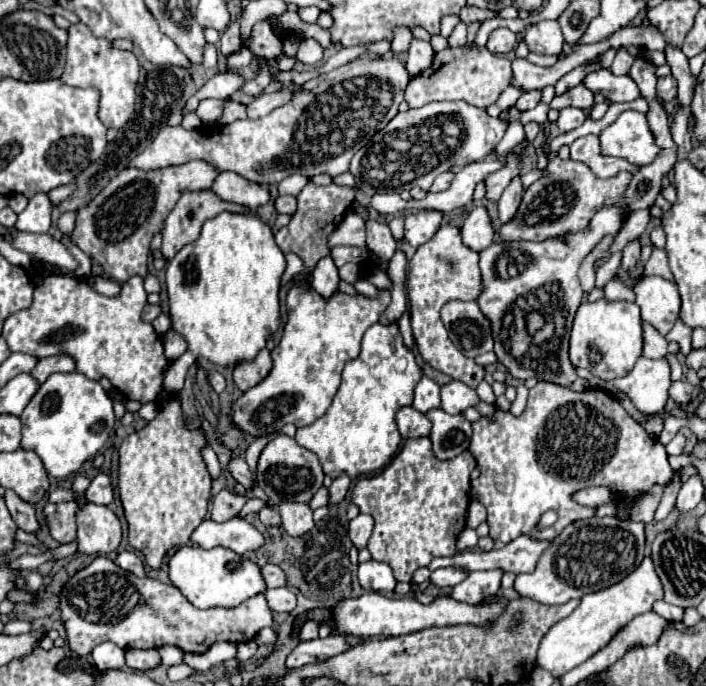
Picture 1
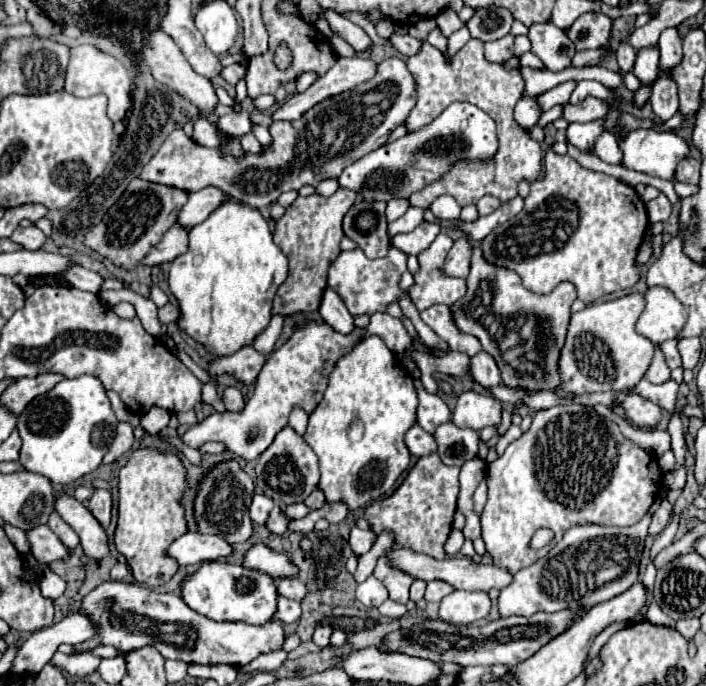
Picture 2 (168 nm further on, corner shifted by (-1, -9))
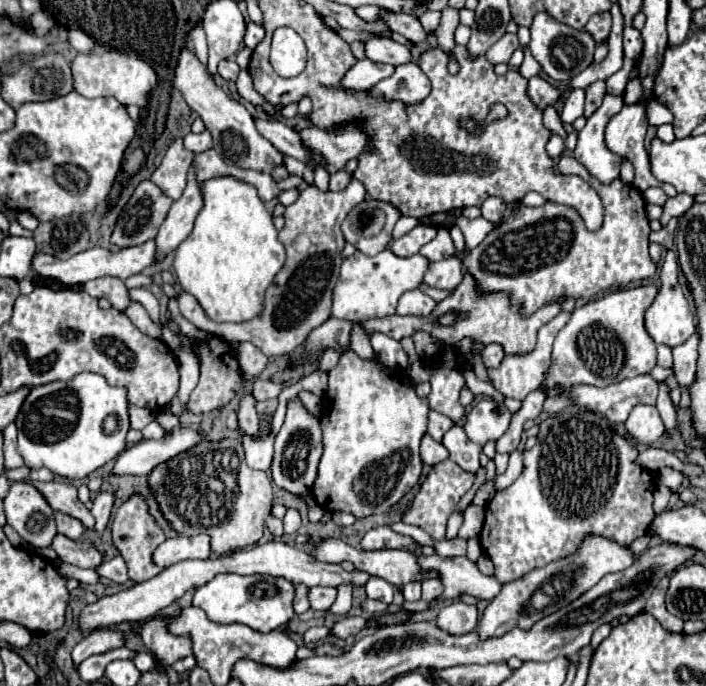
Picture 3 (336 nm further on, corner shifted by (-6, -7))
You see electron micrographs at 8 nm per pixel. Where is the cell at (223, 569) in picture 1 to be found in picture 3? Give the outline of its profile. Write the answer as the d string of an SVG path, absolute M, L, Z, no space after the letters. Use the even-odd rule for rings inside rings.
M217 574L213 580L209 580L207 584L195 590L193 606L205 610L207 618L213 622L219 622L219 624L239 622L259 632L271 632L281 628L295 616L291 606L293 596L295 596L295 588L285 578L263 576L263 574L251 574L251 576Z

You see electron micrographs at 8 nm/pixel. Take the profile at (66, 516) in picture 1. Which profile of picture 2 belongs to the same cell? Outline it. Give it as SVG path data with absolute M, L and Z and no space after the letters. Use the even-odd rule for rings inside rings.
M52 512L50 514L50 520L48 520L48 526L50 526L50 530L62 540L62 544L64 546L68 546L70 550L72 548L76 548L78 544L80 544L80 540L78 540L78 534L56 514L56 512Z

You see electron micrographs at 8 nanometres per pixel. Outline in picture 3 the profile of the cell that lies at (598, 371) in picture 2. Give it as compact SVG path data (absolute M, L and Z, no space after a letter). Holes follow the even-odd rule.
M639 286L629 290L611 292L599 300L593 300L577 308L553 344L553 362L545 374L543 386L533 390L517 412L513 412L509 430L497 440L497 452L513 452L519 446L523 434L523 422L537 418L543 410L545 392L551 388L575 388L581 384L609 386L631 376L647 374L657 364L657 346L643 326L643 314L657 294L655 286Z

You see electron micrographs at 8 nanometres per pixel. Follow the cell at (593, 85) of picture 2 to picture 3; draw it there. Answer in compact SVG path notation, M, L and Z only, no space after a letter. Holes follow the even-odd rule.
M571 90L569 98L565 100L563 112L561 112L561 120L565 124L571 124L573 120L577 120L581 116L583 102L585 102L585 90Z

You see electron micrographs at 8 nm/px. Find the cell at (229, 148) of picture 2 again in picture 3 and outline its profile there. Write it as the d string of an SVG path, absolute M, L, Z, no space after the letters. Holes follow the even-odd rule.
M181 48L173 76L173 88L177 88L183 94L189 108L201 116L205 128L213 136L213 144L215 144L213 148L229 166L271 172L277 164L283 164L281 152L257 132L251 114L213 82L213 78L209 76L209 72L205 70L205 66L199 62L199 58L191 48Z

